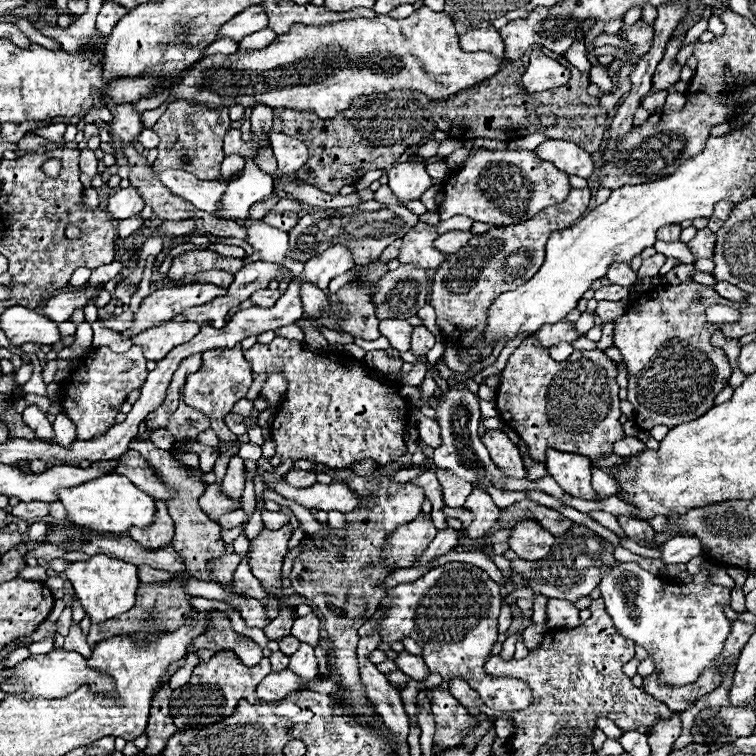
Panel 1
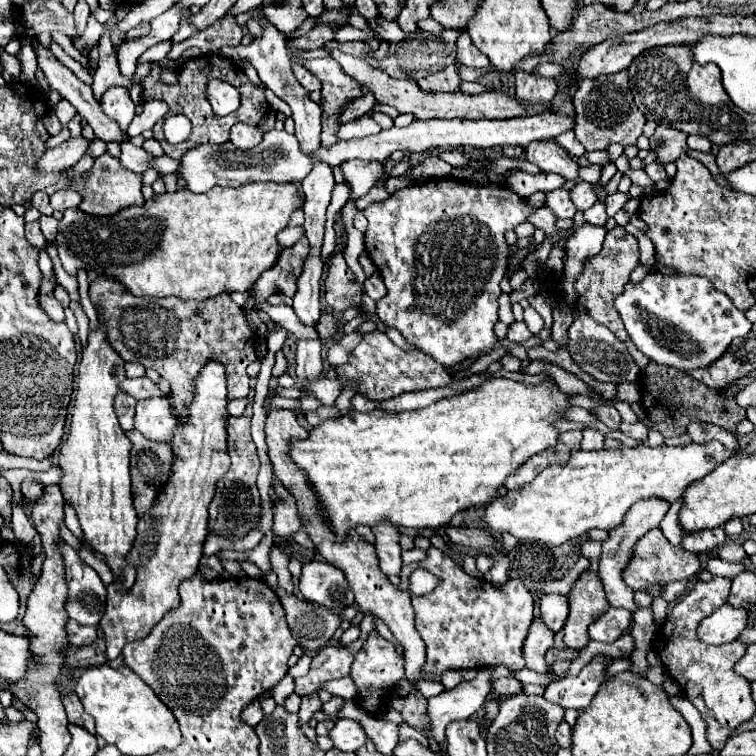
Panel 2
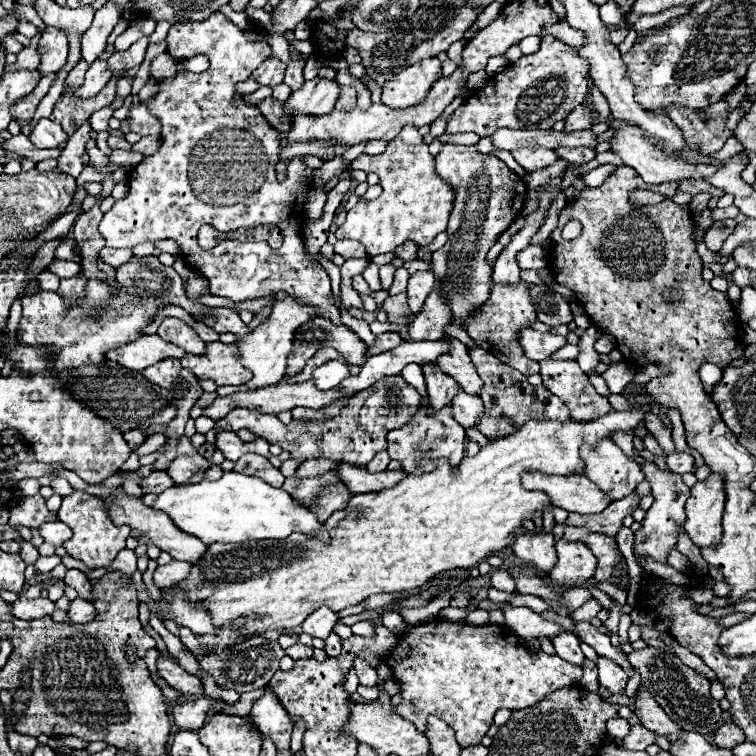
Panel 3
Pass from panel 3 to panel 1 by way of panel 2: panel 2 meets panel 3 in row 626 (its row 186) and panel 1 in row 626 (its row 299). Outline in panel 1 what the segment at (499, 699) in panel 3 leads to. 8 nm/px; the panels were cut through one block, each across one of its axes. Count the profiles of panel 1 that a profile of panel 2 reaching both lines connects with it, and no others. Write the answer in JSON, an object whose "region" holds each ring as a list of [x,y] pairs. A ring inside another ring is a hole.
{"region":[[[448,562],[444,566],[428,570],[422,578],[414,582],[388,588],[384,604],[392,604],[390,610],[386,612],[380,630],[384,642],[390,644],[390,642],[400,642],[404,638],[412,638],[416,644],[422,646],[422,658],[430,672],[440,674],[442,680],[452,680],[452,678],[466,680],[470,688],[474,688],[480,694],[482,702],[494,710],[524,710],[532,704],[532,690],[524,680],[496,678],[496,676],[492,680],[490,674],[486,674],[484,670],[492,646],[498,642],[498,614],[502,606],[502,594],[500,586],[492,582],[482,568],[466,562]]]}

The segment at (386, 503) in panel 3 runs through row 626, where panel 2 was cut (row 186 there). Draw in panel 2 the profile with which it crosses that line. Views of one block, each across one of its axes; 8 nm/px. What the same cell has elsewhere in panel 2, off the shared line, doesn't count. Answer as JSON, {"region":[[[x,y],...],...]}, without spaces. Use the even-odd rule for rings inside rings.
{"region":[[[256,182],[240,188],[216,186],[204,194],[176,190],[156,194],[144,206],[128,206],[114,216],[88,216],[78,208],[66,210],[58,222],[56,248],[60,262],[68,274],[80,268],[98,276],[112,276],[124,284],[134,296],[176,296],[180,300],[208,300],[222,292],[248,292],[260,274],[274,266],[280,254],[276,234],[286,228],[290,214],[304,204],[296,184]]]}

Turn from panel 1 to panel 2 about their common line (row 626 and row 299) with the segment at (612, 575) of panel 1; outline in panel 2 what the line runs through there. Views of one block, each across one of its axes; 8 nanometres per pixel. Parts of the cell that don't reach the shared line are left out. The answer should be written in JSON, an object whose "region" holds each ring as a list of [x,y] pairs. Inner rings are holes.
{"region":[[[650,272],[640,284],[628,282],[624,292],[616,298],[614,306],[624,320],[632,344],[644,356],[648,356],[656,364],[676,368],[684,374],[696,368],[708,368],[708,364],[716,362],[726,352],[734,338],[746,336],[752,328],[744,312],[740,312],[726,294],[716,290],[706,278],[700,276],[666,276],[660,272]]]}

